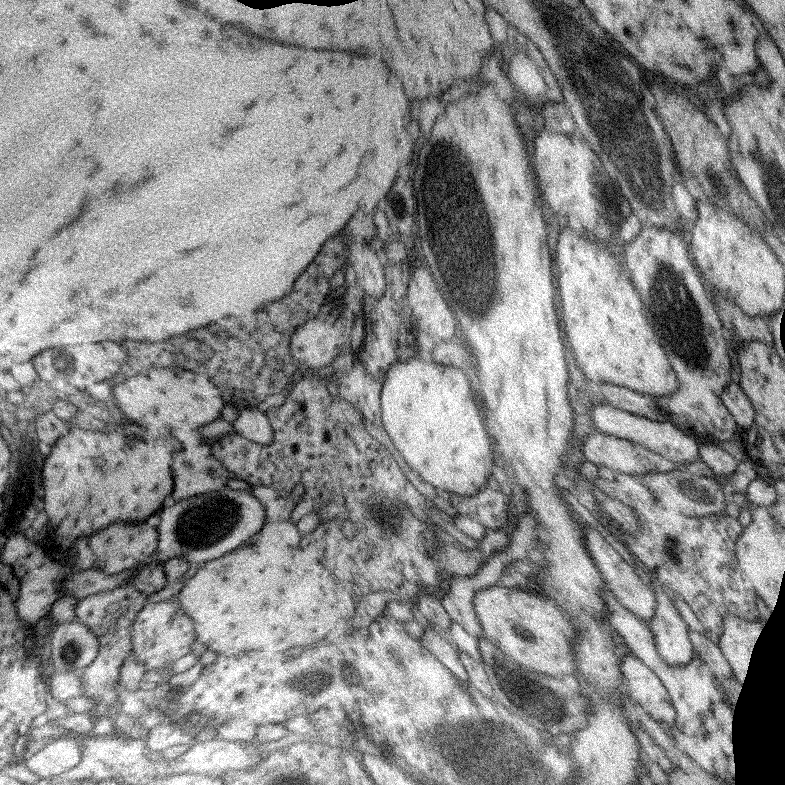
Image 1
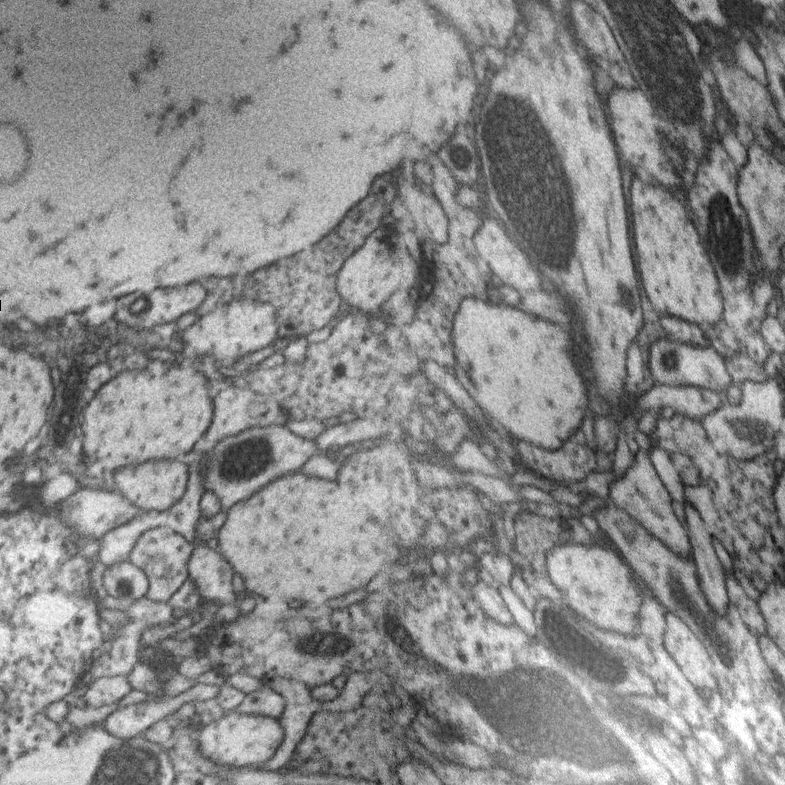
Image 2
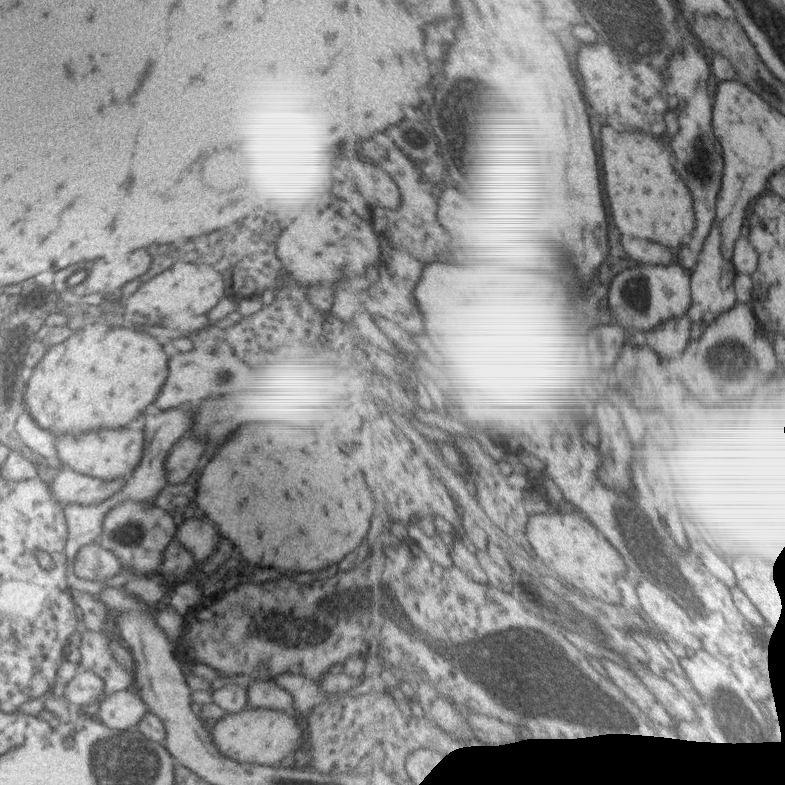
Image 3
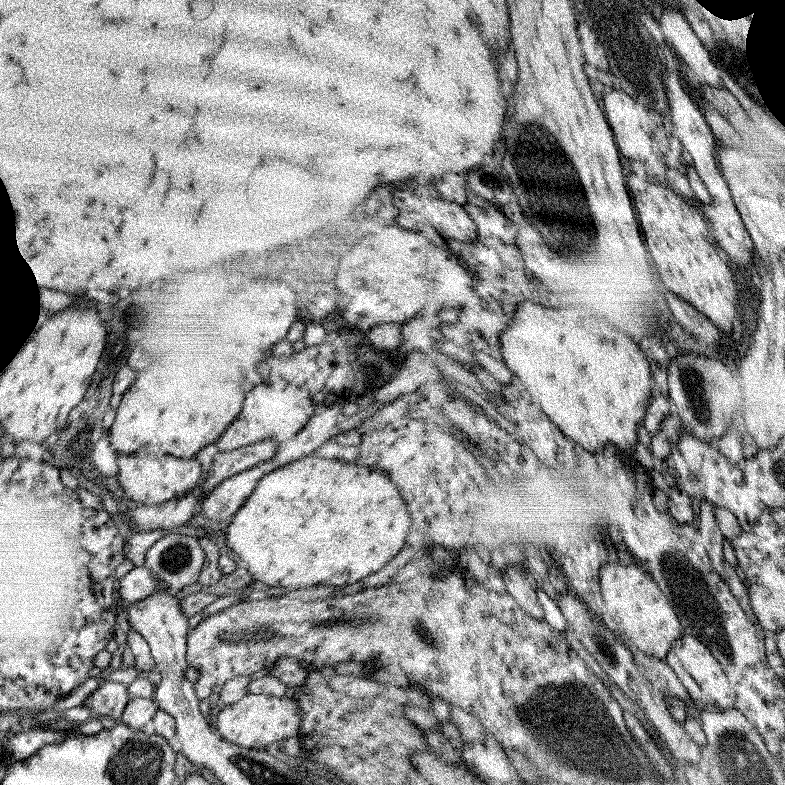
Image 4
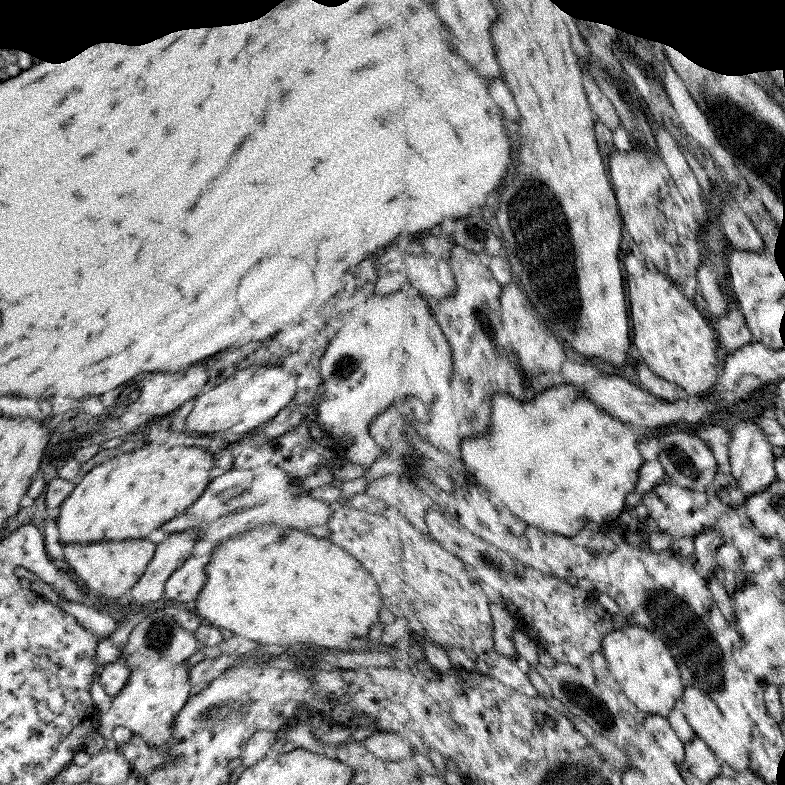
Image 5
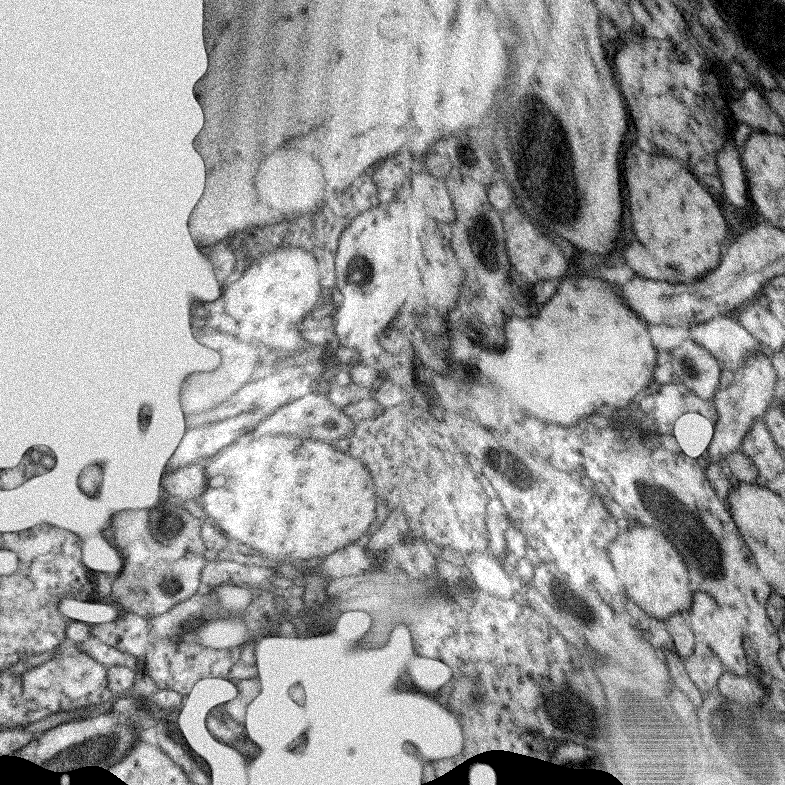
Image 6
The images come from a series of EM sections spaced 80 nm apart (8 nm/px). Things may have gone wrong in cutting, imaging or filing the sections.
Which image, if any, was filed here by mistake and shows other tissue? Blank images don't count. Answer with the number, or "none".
none

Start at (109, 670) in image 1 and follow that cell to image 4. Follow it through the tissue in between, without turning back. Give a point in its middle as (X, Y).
(176, 560)

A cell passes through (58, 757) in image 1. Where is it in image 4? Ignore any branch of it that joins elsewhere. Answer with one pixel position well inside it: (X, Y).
(110, 699)

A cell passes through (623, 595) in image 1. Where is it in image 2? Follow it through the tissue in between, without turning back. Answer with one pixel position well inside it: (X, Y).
(641, 492)

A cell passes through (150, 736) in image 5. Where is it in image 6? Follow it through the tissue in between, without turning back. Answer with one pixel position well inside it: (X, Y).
(154, 578)

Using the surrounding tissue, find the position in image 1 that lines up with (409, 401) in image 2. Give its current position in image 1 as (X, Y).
(351, 463)

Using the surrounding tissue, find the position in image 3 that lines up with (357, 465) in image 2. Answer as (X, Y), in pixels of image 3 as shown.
(339, 422)

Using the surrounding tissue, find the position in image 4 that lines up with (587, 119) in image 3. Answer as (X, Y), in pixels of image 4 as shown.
(617, 168)

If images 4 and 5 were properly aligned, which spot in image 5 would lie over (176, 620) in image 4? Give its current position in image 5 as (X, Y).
(172, 703)

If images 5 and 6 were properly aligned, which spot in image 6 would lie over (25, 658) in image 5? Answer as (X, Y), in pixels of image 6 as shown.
(31, 535)

